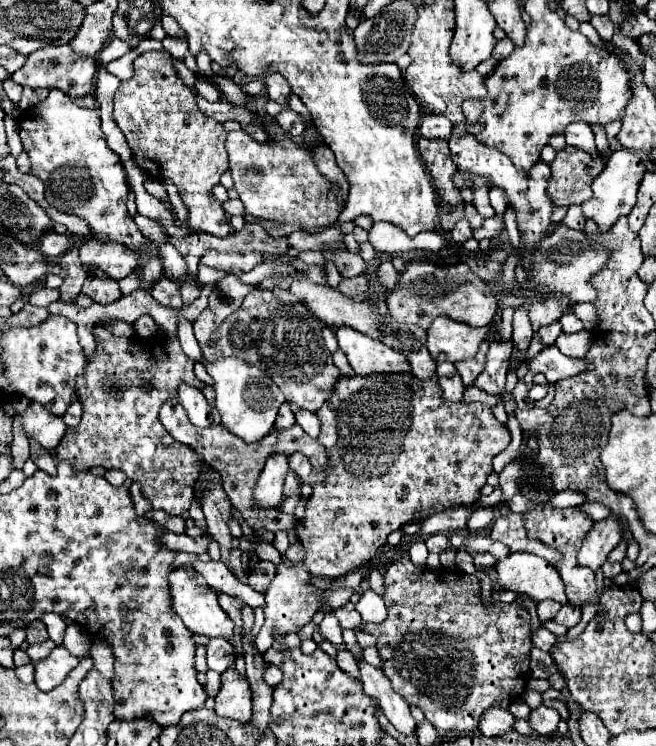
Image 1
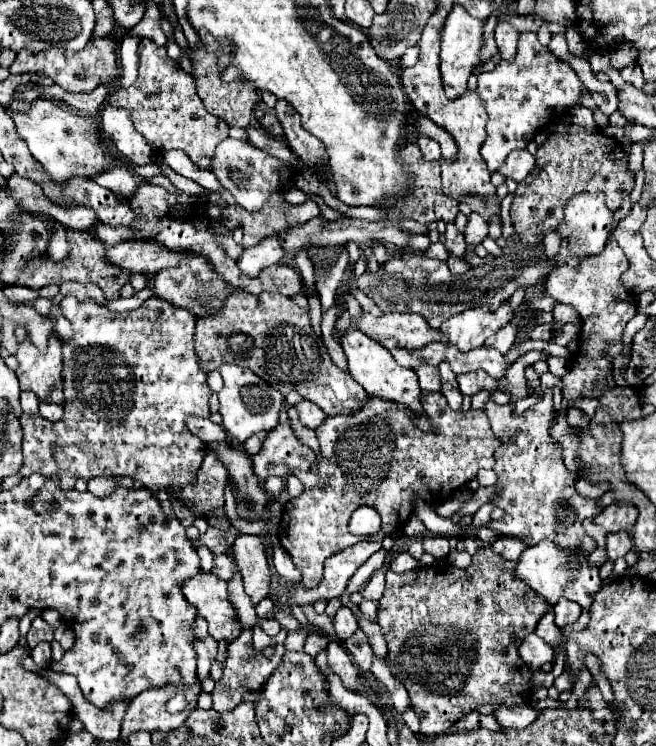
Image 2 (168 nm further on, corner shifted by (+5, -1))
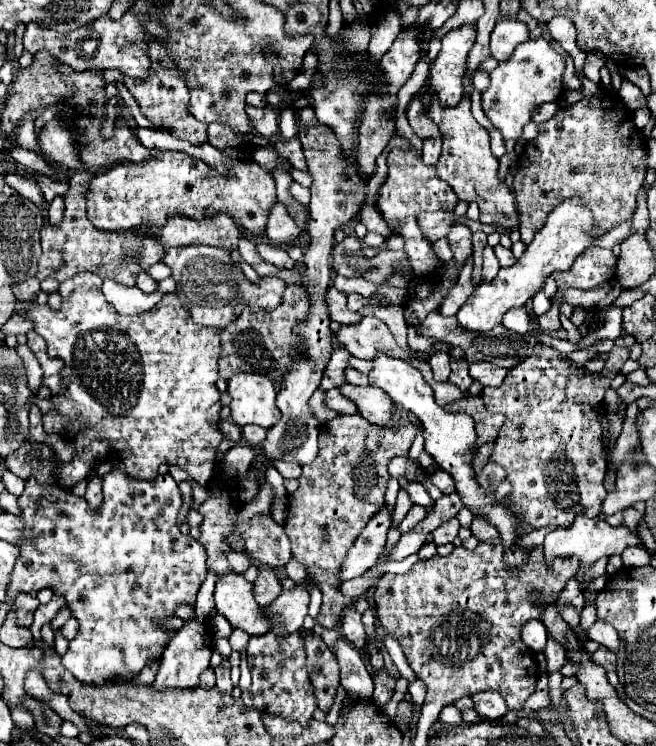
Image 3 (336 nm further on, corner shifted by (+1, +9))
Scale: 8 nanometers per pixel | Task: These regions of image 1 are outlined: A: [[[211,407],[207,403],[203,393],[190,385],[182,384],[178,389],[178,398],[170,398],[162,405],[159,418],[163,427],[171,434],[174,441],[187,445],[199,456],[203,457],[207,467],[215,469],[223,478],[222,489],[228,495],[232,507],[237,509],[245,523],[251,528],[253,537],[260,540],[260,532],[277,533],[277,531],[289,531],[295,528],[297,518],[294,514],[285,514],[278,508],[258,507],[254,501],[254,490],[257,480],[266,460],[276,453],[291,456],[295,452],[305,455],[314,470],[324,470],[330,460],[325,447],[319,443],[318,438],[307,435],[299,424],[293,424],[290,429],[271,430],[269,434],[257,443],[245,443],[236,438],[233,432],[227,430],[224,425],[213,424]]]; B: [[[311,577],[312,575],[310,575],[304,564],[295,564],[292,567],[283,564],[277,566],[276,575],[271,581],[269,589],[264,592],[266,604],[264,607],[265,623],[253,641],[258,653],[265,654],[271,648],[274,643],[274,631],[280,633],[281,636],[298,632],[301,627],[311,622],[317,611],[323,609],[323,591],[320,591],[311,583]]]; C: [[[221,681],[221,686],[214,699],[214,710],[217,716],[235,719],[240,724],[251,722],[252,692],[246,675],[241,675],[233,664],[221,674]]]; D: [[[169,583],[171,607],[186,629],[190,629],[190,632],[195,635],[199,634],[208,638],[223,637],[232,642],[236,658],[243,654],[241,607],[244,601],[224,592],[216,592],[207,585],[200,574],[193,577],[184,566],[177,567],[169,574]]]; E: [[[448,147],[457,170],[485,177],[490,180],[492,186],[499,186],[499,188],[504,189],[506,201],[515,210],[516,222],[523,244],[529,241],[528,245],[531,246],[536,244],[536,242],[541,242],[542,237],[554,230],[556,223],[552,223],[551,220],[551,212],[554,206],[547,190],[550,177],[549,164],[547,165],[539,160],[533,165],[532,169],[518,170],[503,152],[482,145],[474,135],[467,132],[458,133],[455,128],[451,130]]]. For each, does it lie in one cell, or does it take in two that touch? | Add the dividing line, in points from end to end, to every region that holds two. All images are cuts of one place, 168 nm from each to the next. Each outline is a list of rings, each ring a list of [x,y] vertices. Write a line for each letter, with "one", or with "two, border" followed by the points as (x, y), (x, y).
A: two, border (178, 398), (178, 402), (191, 422), (201, 427), (212, 425)
B: one
C: one
D: two, border (218, 592), (218, 602), (234, 625), (233, 642)
E: one

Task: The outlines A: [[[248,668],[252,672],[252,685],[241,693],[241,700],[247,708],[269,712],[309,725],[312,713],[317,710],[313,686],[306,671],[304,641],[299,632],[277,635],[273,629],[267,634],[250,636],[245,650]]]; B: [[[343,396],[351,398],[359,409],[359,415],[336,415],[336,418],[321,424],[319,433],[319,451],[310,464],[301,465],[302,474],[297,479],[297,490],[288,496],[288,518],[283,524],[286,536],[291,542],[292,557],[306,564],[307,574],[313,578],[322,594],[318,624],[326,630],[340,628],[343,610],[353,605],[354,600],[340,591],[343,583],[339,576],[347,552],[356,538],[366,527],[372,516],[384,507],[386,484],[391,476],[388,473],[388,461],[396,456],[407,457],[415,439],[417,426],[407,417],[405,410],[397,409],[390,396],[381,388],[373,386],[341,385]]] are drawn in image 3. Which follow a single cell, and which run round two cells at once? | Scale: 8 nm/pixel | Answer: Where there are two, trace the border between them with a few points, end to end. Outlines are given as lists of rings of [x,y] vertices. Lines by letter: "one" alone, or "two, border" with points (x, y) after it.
A: one
B: two, border (395, 407), (399, 418), (399, 425), (396, 428), (373, 425), (358, 415)

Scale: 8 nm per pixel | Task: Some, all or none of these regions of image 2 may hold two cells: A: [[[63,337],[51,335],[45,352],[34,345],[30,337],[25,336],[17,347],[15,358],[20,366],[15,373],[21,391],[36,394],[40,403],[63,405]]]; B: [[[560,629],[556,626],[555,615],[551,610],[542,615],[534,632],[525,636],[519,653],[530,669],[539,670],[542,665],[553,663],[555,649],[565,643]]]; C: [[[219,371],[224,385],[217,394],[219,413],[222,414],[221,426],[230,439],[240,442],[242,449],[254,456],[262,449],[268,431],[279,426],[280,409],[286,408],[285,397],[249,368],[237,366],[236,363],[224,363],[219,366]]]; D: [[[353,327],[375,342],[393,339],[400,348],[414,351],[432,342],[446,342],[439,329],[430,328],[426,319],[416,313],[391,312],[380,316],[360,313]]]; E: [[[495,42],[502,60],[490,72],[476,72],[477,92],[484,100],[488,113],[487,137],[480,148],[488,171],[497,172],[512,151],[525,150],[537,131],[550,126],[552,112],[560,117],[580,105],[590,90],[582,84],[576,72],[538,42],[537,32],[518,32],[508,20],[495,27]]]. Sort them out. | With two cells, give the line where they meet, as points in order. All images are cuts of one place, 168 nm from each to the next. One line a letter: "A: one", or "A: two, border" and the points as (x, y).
A: one
B: two, border (533, 632), (544, 640), (555, 648)
C: two, border (267, 431), (257, 431), (241, 444)
D: one
E: two, border (519, 32), (515, 56), (510, 60), (502, 59)

